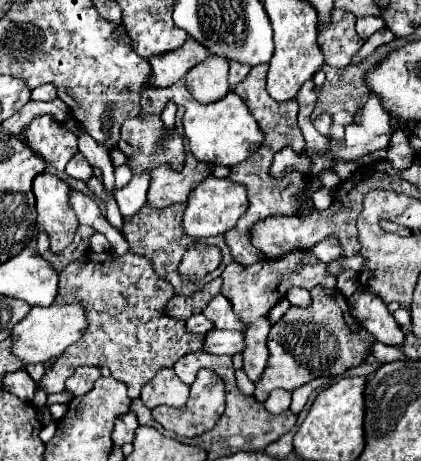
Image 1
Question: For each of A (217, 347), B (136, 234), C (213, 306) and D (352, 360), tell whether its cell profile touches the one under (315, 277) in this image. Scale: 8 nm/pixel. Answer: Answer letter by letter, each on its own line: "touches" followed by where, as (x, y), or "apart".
A: touches (244, 342)
B: touches (225, 267)
C: touches (234, 311)
D: touches (268, 355)

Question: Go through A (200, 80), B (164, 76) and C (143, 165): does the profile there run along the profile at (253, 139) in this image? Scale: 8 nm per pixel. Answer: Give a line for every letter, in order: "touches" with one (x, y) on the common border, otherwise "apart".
A: touches (200, 101)
B: touches (167, 86)
C: touches (149, 115)

